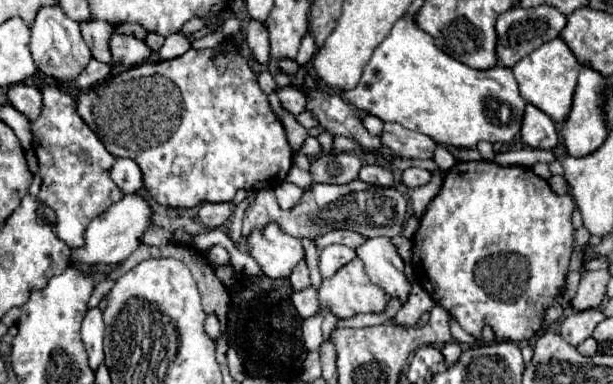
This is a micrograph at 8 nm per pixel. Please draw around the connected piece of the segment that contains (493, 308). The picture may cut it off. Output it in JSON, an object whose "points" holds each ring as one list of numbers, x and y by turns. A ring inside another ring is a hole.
{"points":[[477,160,477,162,455,162,455,166,445,174,445,182,439,190,439,194,429,202,421,224,413,236,413,276,417,284,423,284,423,288,429,292,429,296,443,306,457,322,459,326,479,338,481,330,485,324,489,324,497,336,497,340,511,340,511,342,521,342,521,340,529,340,533,338,539,330,541,330,541,318,547,306,551,306,559,294,561,294,561,286,565,282,567,270,569,270,569,260,571,260,571,252,573,252,573,240,575,240,575,228,571,224,571,214,575,210,575,202,569,194,565,196,557,196,547,180,539,178,531,168,527,166,499,166,495,162,489,160]]}

